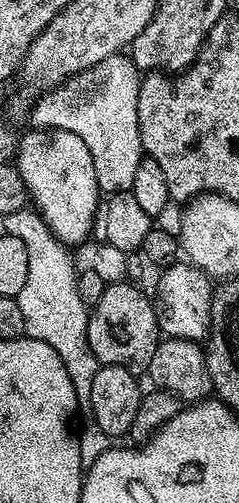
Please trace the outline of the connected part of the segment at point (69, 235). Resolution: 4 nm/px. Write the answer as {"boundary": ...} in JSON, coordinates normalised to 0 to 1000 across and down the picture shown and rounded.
{"boundary":[[[268,250],[138,260],[88,264],[67,296],[67,332],[121,396],[251,483],[280,489],[343,485],[381,475],[418,404],[385,306],[368,306],[351,274],[301,266]]]}

